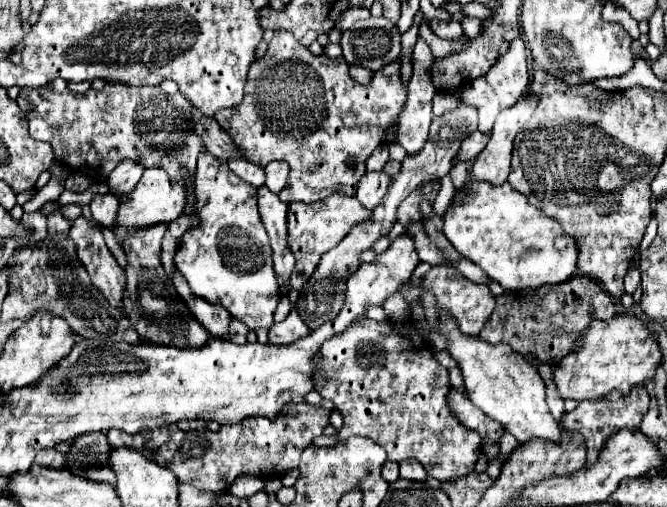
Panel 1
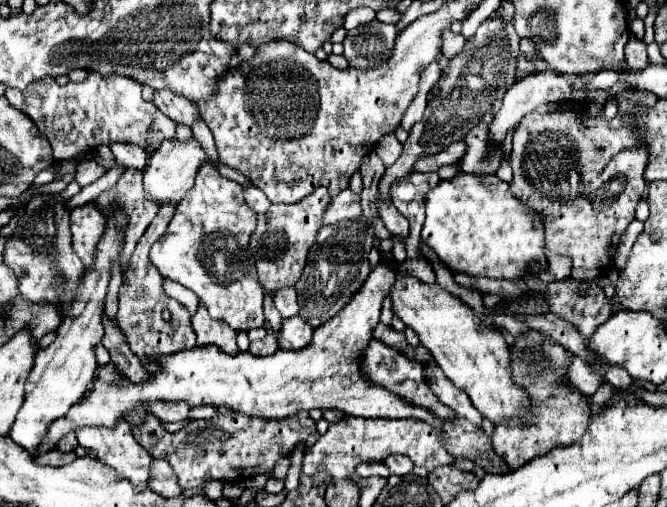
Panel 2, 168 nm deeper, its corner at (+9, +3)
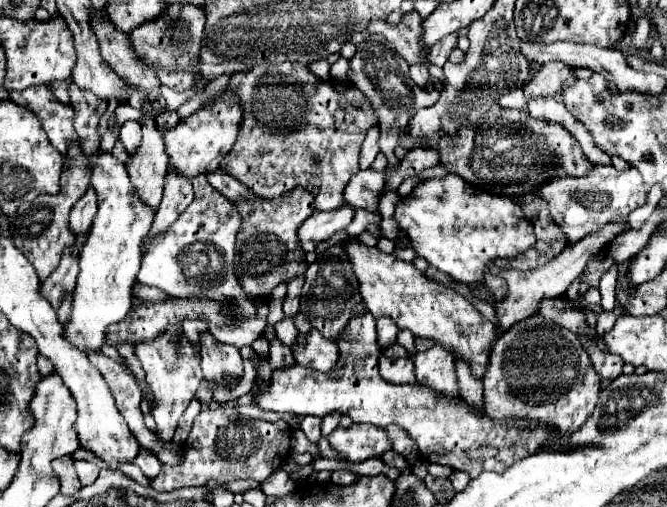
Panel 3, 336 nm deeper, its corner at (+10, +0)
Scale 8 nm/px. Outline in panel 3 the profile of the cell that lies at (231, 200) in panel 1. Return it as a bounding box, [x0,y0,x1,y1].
[137,175,257,319]

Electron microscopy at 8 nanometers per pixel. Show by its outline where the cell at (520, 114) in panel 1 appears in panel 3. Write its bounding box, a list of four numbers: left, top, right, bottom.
[525,61,575,99]

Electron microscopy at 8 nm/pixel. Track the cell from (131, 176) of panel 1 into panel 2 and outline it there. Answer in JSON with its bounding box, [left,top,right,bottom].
[110,144,146,170]

